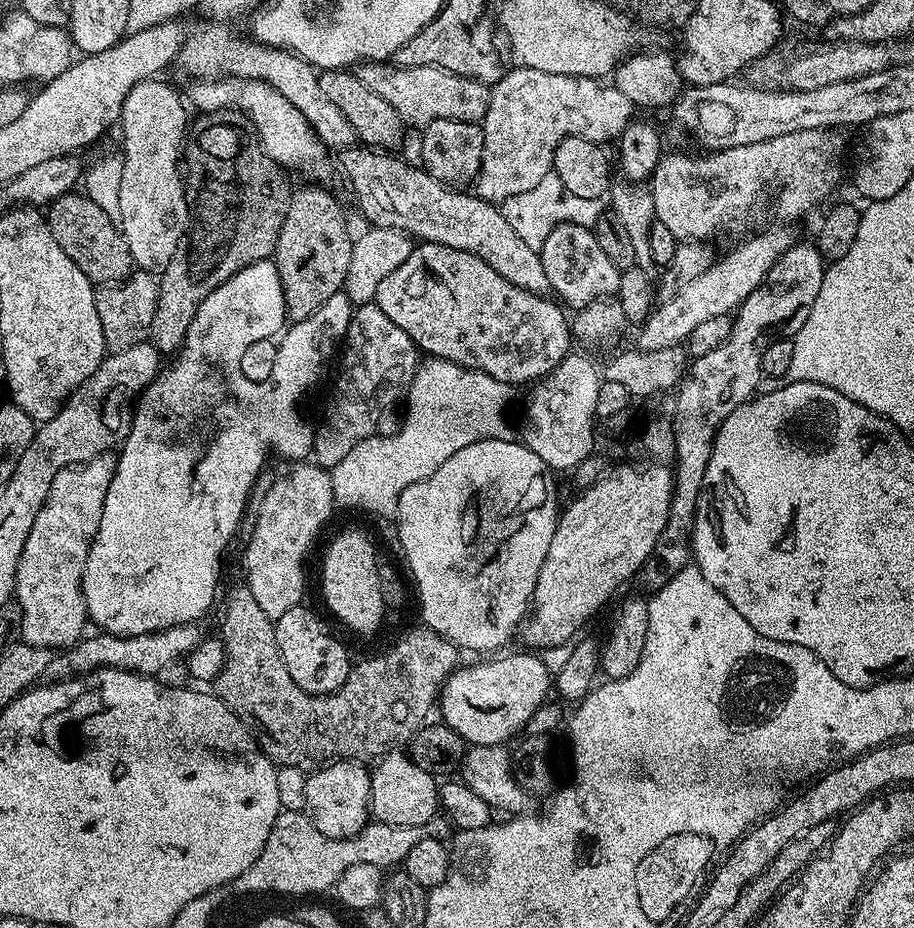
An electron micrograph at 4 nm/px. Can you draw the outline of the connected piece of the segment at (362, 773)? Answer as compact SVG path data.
M334 760L315 769L306 784L305 813L326 838L348 840L370 824L372 773L367 763L359 760Z

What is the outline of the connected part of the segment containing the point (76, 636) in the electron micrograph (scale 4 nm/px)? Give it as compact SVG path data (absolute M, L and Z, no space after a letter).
M103 452L81 464L71 464L69 468L58 470L50 482L50 494L34 526L30 526L30 538L22 546L22 558L16 571L16 591L14 598L22 606L22 640L39 648L67 650L81 639L84 625L88 620L88 608L84 604L84 587L82 578L86 570L86 558L90 546L98 534L98 522L102 522L102 508L106 506L106 492L110 490L110 478L114 478L117 453Z

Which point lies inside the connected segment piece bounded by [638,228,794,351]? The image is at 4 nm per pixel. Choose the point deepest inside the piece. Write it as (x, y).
(719, 291)

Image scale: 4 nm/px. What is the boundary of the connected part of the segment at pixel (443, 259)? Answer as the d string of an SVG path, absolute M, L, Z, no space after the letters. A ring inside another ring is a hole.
M420 242L398 270L382 278L374 302L394 326L402 326L402 330L410 334L421 353L438 360L449 360L460 368L485 372L503 384L519 386L539 382L568 356L574 344L569 317L564 317L565 309L555 299L548 298L507 281L494 266L486 266L486 262L474 254Z

